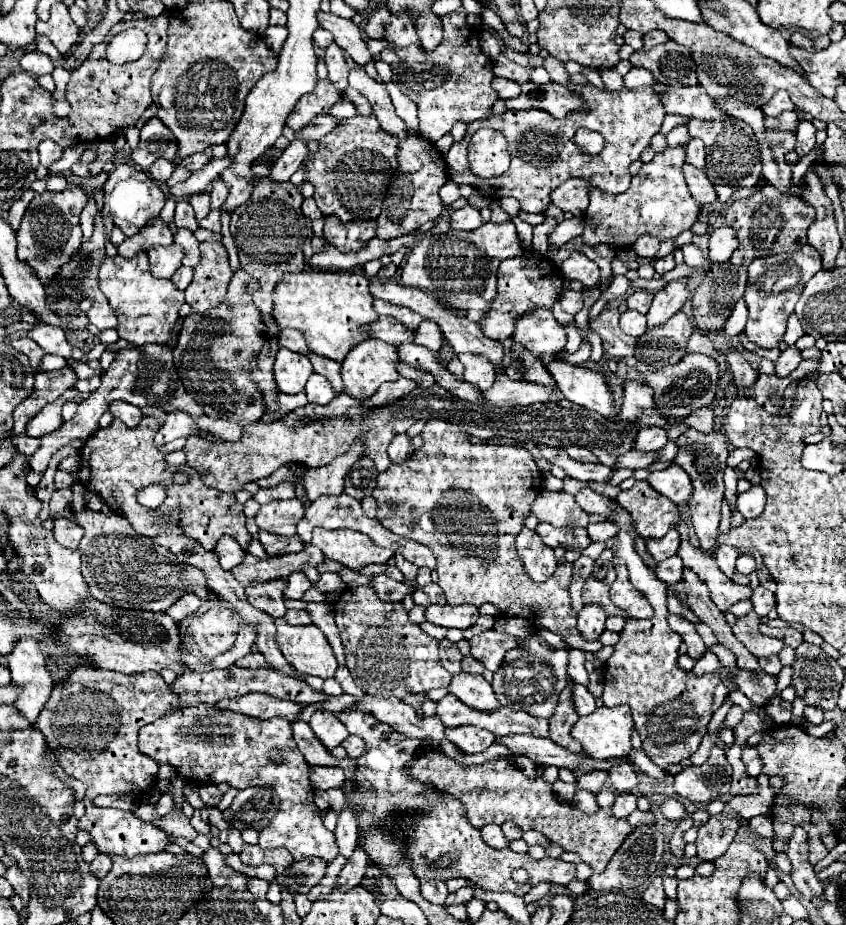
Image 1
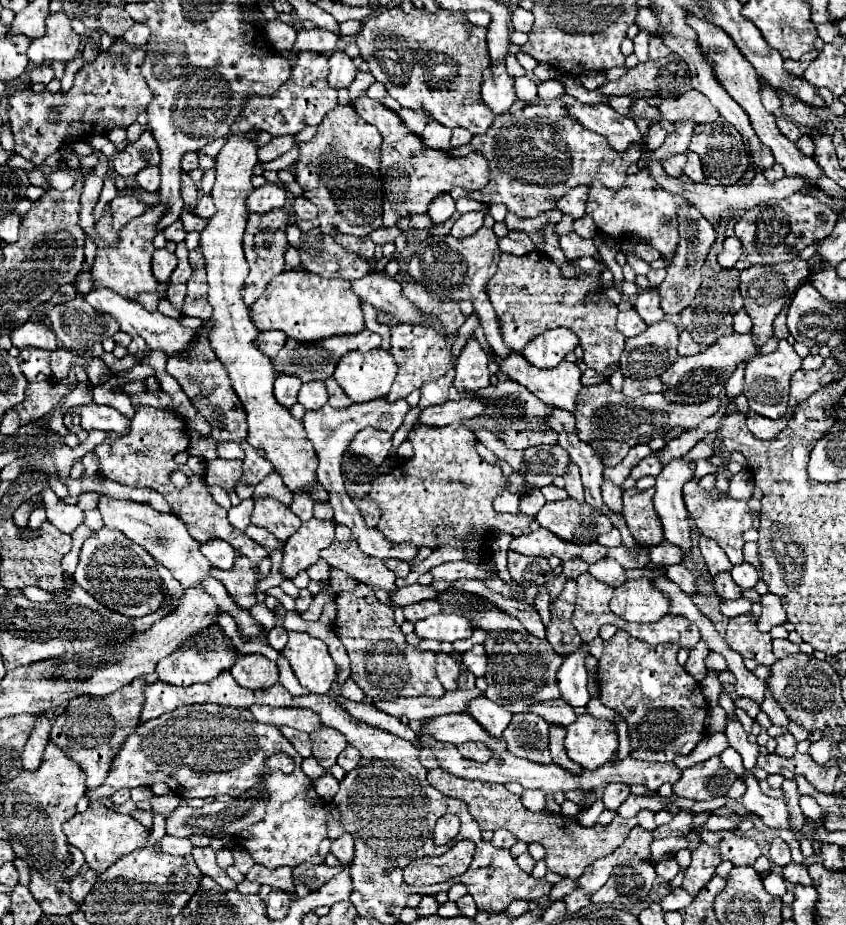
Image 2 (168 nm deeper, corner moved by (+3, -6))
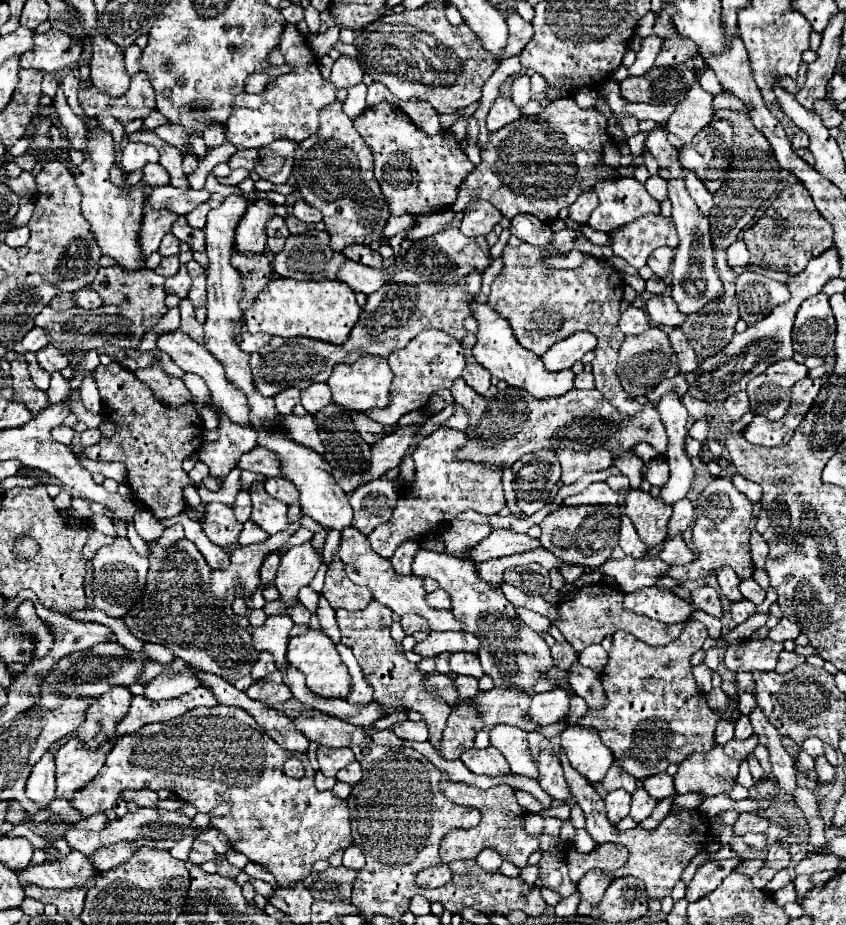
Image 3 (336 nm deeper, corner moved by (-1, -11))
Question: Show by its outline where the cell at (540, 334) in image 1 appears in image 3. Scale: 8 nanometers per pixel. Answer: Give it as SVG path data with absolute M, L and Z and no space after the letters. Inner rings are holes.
M574 332L568 338L562 338L542 356L544 368L550 372L572 368L586 352L596 348L596 336L590 332Z

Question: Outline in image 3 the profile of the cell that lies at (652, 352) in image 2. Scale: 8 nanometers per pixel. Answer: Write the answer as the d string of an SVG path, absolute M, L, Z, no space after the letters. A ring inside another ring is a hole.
M650 328L648 332L640 334L640 336L626 336L626 340L622 342L622 348L620 348L616 372L618 372L618 378L624 386L624 390L632 396L644 396L646 392L656 388L656 384L660 384L660 380L680 374L676 352L670 344L668 334L660 328Z

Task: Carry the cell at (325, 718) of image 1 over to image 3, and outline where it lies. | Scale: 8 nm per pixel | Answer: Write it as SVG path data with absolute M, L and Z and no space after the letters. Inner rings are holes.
M318 746L318 764L320 772L326 776L336 776L340 768L346 768L350 762L354 762L354 752L350 748L328 748Z

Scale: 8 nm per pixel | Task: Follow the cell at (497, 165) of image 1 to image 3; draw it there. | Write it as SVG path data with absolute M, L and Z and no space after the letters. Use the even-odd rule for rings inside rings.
M384 102L366 108L354 120L354 128L372 148L374 176L380 182L392 216L420 216L446 210L456 200L460 184L474 168L474 164L462 152L460 144L452 136L448 136L448 132L440 132L430 138L392 104Z

